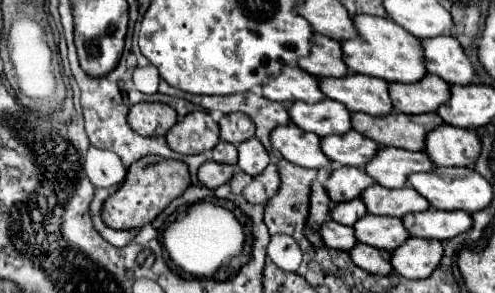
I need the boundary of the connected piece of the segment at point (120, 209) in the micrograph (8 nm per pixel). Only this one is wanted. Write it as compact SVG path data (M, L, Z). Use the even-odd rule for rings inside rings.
M145 156L129 166L123 186L111 194L103 204L103 220L117 230L141 228L151 224L175 198L179 198L191 184L189 168L181 160L165 160L161 156Z

